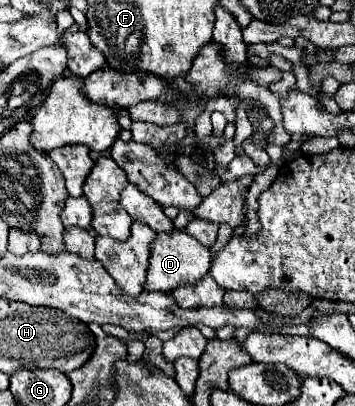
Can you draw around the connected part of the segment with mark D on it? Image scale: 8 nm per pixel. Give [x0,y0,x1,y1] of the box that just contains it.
[144,230,210,292]

